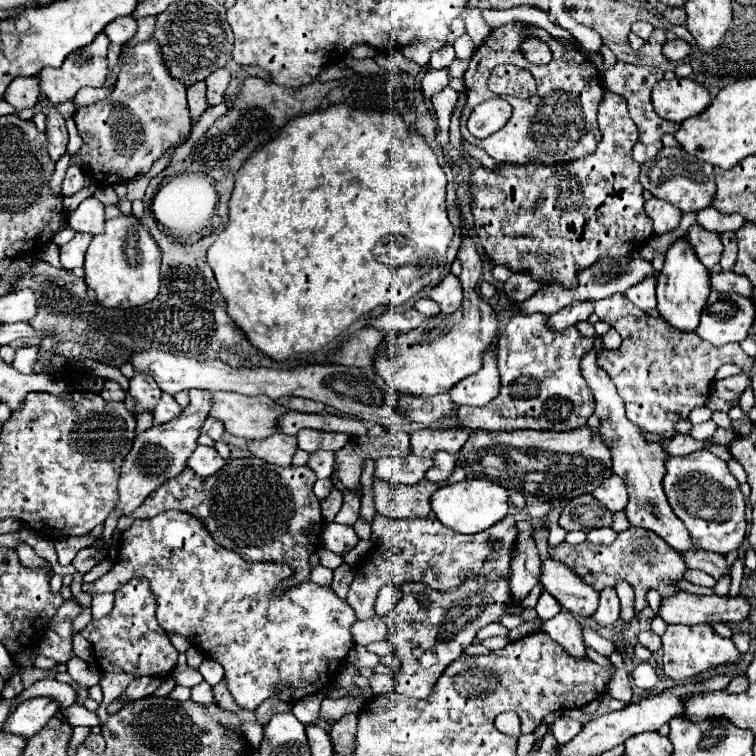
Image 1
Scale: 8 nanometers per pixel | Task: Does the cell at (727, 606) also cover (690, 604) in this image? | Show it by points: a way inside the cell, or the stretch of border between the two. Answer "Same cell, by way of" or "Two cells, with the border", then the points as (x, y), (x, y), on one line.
Same cell, by way of (709, 609)

